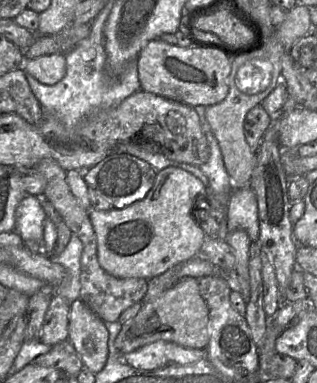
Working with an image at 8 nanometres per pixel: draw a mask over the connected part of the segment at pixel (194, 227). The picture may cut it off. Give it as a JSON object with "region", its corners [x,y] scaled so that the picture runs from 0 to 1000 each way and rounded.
{"region":[[[555,436],[521,439],[492,454],[486,480],[464,509],[391,543],[350,548],[278,548],[306,627],[306,668],[315,695],[372,726],[454,726],[470,731],[530,702],[618,671],[650,611],[615,574],[612,551],[628,517],[656,488],[606,452]]]}

